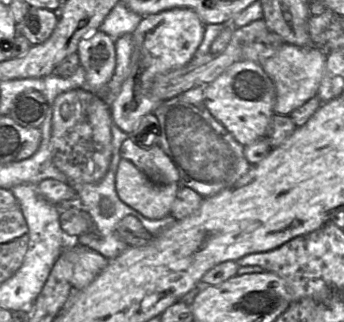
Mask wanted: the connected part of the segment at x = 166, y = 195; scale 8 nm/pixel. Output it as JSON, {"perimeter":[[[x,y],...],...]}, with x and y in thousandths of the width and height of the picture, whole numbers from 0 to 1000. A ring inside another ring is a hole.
{"perimeter":[[[352,494],[334,553],[343,612],[430,680],[459,683],[497,665],[520,568],[471,575],[442,562],[384,503]]]}

